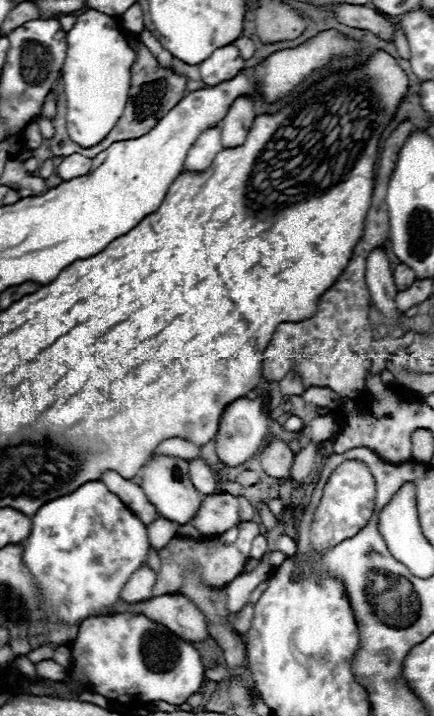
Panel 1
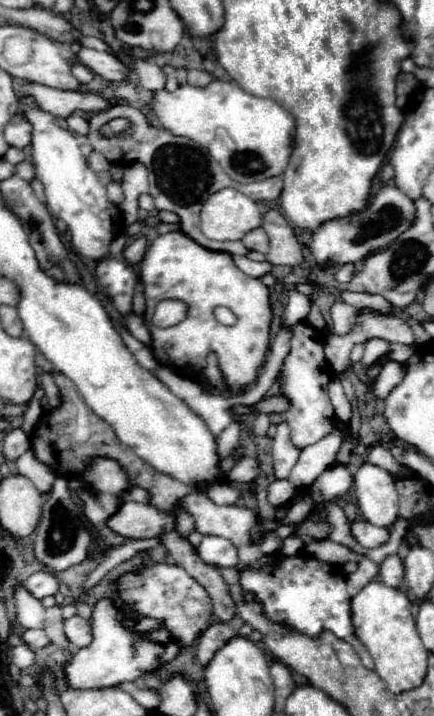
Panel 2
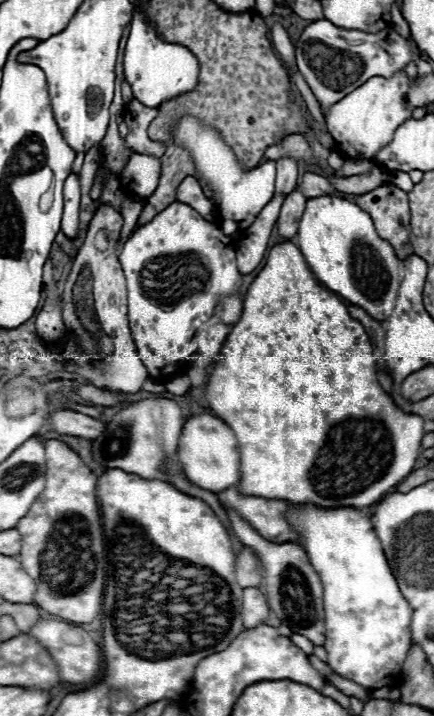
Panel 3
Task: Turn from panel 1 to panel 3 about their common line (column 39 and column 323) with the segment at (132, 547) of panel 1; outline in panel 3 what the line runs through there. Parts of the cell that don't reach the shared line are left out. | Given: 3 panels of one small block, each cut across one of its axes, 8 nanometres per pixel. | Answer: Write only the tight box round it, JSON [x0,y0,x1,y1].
[286,506,412,690]

